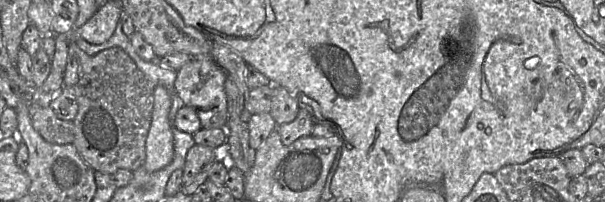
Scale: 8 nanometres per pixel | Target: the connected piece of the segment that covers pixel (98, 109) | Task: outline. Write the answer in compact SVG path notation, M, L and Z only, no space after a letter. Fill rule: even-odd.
M76 42L69 43L63 87L78 103L72 144L95 171L113 174L120 169L136 171L143 167L156 86L119 47L88 55Z

